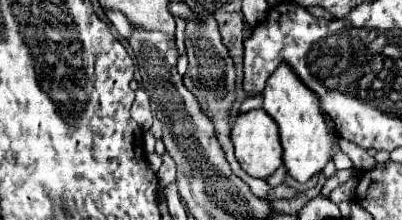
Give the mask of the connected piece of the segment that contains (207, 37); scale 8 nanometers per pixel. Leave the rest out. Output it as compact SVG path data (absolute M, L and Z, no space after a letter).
M185 17L185 23L187 23L187 29L185 29L185 51L187 51L187 57L189 57L189 69L187 69L187 75L183 77L183 83L185 83L187 89L191 89L197 95L197 99L201 103L201 109L213 121L213 125L217 129L217 137L221 141L221 145L223 145L225 157L227 157L233 173L239 179L243 179L257 197L267 197L271 193L271 187L263 179L255 179L255 177L247 175L241 169L241 165L237 163L235 155L233 155L233 143L231 143L231 137L229 137L229 131L231 131L229 107L235 101L235 67L233 67L233 61L231 61L225 45L221 43L217 21L215 21L215 17L199 17L199 23L195 23L195 21Z

